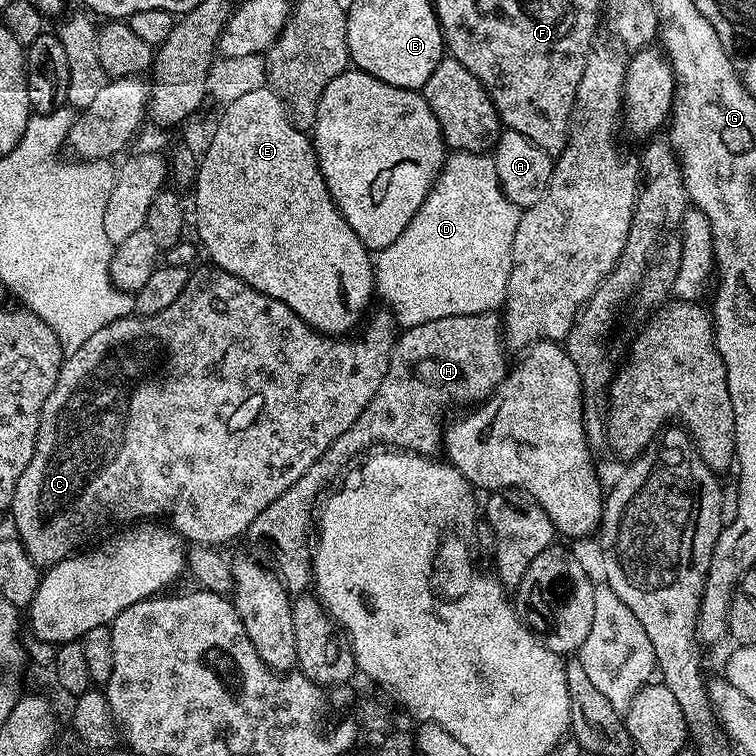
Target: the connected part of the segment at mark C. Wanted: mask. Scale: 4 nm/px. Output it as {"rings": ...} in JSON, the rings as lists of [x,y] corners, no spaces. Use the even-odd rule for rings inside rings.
{"rings":[[[207,267],[189,275],[182,294],[178,294],[178,298],[174,298],[166,310],[158,310],[158,314],[149,316],[133,314],[118,322],[110,322],[110,326],[102,326],[102,330],[98,330],[98,334],[91,336],[81,348],[74,350],[74,354],[64,357],[58,382],[54,382],[54,388],[42,406],[30,466],[22,470],[22,478],[18,478],[18,486],[14,486],[10,509],[12,524],[16,527],[15,535],[37,568],[47,570],[73,555],[79,540],[86,539],[91,532],[107,524],[124,526],[145,518],[163,518],[172,531],[183,537],[189,545],[224,546],[220,544],[228,544],[240,535],[244,536],[254,518],[258,518],[258,514],[262,514],[262,510],[266,510],[274,498],[284,492],[292,492],[294,482],[298,482],[298,478],[302,478],[302,474],[306,474],[306,470],[310,470],[310,466],[314,466],[314,462],[326,454],[328,447],[342,438],[342,434],[346,434],[354,422],[358,422],[358,414],[366,410],[370,398],[374,398],[378,386],[382,386],[382,378],[386,374],[386,366],[390,366],[390,354],[398,335],[398,325],[391,311],[373,311],[363,321],[359,331],[347,338],[329,336],[311,328],[306,321],[298,318],[298,314],[294,314],[294,310],[290,310],[290,306],[278,302],[278,298],[270,298],[254,290],[226,270]]]}

